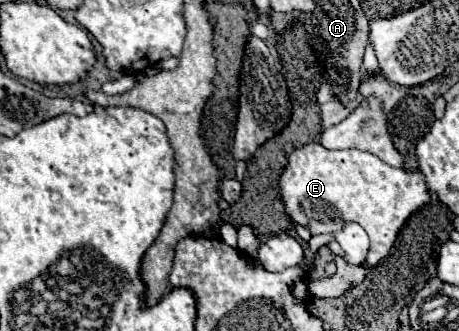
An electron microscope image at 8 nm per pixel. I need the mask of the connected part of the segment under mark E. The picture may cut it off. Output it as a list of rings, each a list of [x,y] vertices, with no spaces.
[[[319,142],[297,148],[279,180],[287,214],[313,234],[333,234],[345,222],[357,222],[371,238],[365,266],[375,268],[395,244],[405,220],[429,202],[425,176],[415,170],[399,170],[363,150],[327,150]]]

